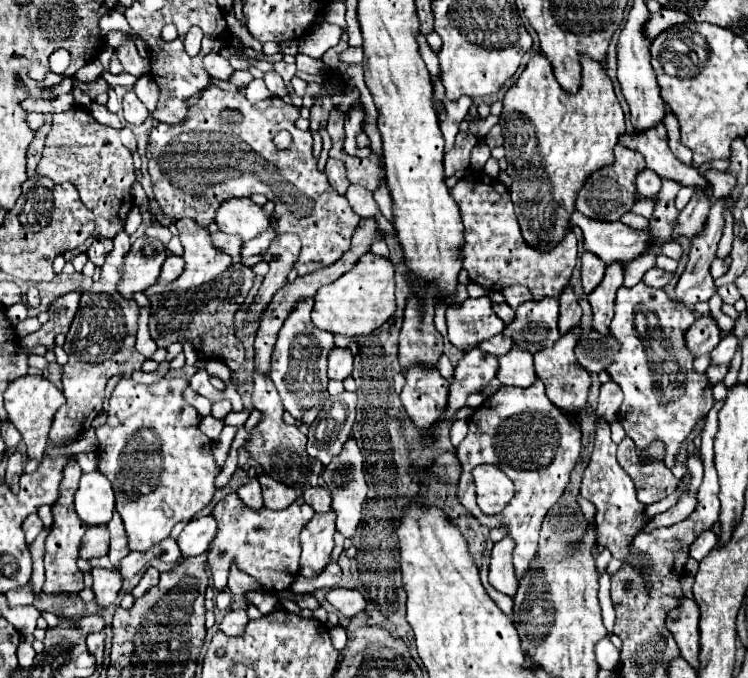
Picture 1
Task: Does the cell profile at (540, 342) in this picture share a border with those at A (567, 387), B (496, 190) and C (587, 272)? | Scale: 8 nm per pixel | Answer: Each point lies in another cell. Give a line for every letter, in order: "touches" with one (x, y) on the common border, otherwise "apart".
A: touches (548, 347)
B: touches (546, 296)
C: apart

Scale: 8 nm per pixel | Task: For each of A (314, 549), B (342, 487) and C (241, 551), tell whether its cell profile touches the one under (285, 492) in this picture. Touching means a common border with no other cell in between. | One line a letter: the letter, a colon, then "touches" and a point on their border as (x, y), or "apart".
A: apart
B: apart
C: touches (281, 508)

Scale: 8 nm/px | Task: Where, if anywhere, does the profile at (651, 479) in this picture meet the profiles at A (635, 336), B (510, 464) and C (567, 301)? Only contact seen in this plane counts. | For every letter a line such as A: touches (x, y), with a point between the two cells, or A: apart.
A: touches (635, 447)
B: apart
C: apart

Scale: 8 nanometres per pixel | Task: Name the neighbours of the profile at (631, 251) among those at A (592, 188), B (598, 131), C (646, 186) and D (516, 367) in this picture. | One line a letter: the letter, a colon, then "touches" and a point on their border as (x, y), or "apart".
A: touches (596, 219)
B: touches (569, 217)
C: apart
D: apart

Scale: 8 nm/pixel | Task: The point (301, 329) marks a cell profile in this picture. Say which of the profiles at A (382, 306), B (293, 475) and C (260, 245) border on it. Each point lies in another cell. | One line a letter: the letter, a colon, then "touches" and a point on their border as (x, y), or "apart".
A: touches (314, 323)
B: touches (277, 391)
C: apart

